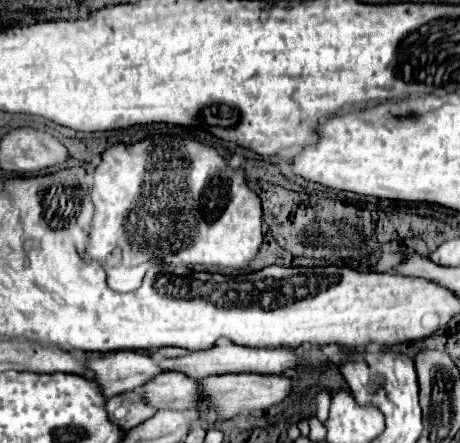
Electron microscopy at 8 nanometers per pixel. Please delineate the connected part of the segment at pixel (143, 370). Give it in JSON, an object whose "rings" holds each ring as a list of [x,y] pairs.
{"rings":[[[110,352],[96,360],[86,360],[104,396],[136,390],[166,372],[154,358],[140,352]]]}

